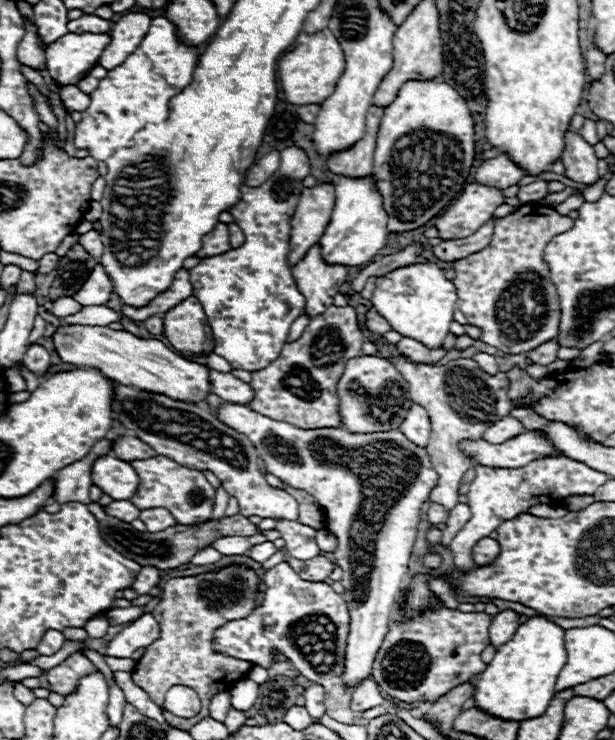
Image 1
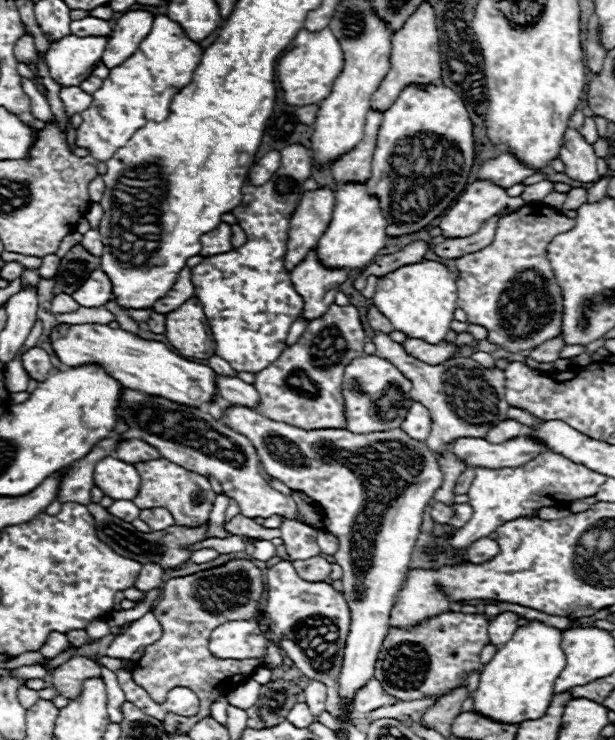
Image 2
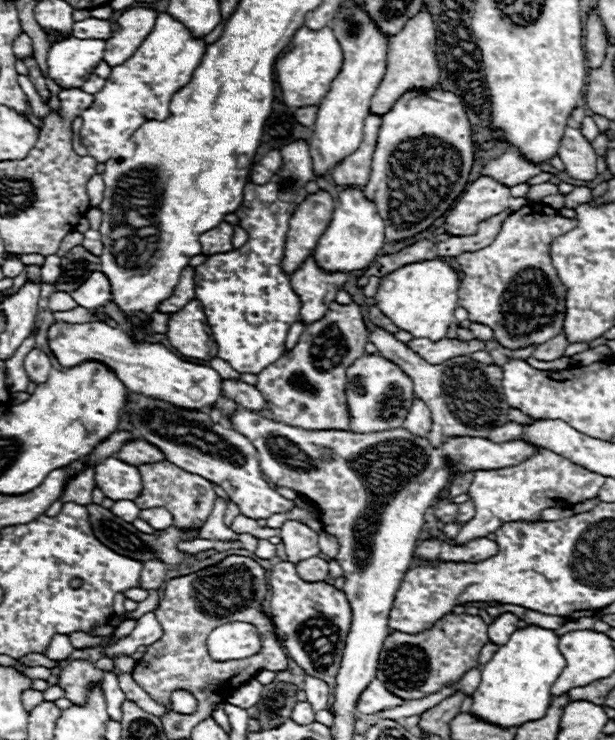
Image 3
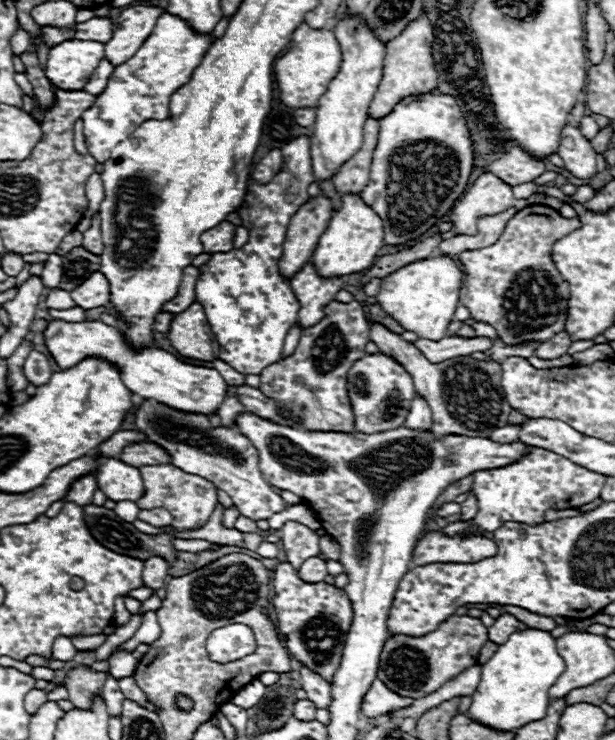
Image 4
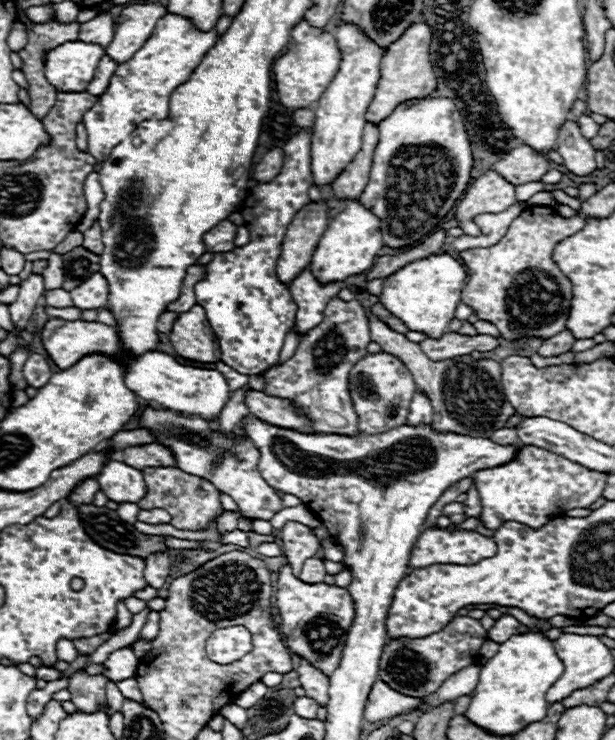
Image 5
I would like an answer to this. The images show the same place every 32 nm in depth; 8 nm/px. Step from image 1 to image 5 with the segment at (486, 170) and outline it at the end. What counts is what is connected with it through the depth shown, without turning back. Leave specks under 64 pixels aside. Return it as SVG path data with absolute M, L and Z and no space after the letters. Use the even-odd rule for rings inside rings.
M520 144L518 148L510 150L500 162L496 162L492 170L502 174L512 184L526 184L540 180L550 170L550 160L546 154Z

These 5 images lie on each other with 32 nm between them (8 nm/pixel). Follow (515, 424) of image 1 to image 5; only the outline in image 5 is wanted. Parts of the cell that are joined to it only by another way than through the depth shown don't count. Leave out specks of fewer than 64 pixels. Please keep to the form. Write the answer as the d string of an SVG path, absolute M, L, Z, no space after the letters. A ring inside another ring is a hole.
M502 428L502 430L496 430L490 438L492 442L498 442L502 446L510 446L510 444L518 444L518 434L516 434L516 428Z

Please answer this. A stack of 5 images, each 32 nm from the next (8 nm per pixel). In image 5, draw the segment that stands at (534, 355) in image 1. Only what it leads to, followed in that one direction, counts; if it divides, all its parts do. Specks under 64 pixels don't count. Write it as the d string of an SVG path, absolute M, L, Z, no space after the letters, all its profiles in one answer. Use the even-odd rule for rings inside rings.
M564 330L552 338L548 338L540 348L538 348L538 354L540 356L558 356L558 354L564 354L572 348L572 344L576 342L574 334L570 330Z

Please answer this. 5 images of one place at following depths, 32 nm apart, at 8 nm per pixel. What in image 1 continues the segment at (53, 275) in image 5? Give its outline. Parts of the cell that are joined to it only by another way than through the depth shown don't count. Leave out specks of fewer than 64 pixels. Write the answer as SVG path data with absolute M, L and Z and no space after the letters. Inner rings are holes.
M46 254L46 256L42 256L42 258L40 258L40 268L38 268L38 272L50 274L50 272L56 268L58 260L60 260L60 258L58 258L56 254Z

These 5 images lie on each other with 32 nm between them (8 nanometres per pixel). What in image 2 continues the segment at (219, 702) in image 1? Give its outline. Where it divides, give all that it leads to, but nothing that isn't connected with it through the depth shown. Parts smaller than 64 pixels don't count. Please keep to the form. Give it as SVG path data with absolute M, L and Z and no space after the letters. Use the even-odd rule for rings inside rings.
M226 696L218 698L218 702L214 702L214 706L212 706L212 714L210 714L210 716L212 716L216 722L226 722L226 706L228 706Z

